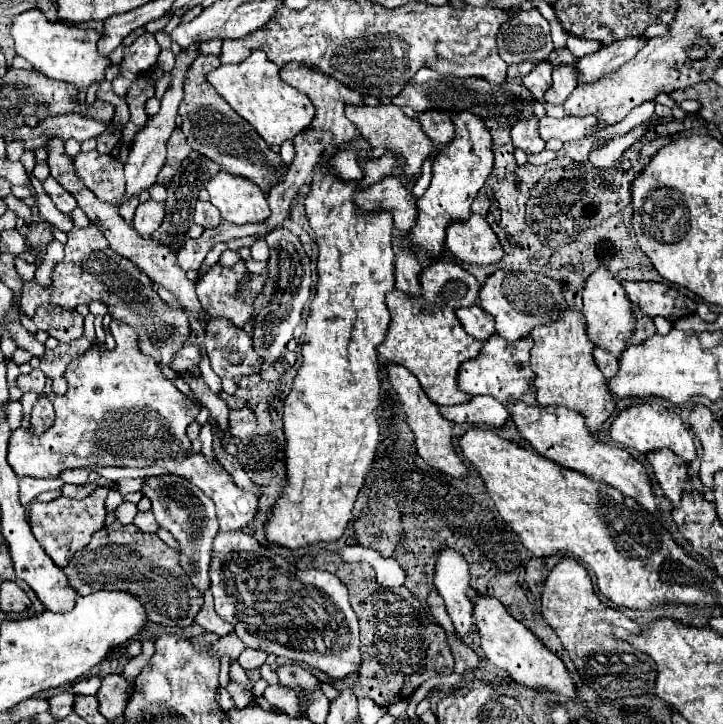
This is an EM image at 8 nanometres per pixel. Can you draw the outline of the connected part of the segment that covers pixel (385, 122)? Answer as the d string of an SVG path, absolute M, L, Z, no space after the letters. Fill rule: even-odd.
M381 104L381 106L347 106L345 108L345 116L355 124L355 128L361 132L361 138L365 138L371 144L371 156L379 158L383 156L383 152L387 148L391 148L401 162L403 174L407 174L407 178L415 180L421 174L421 164L429 154L437 152L437 144L433 144L421 130L419 120L411 120L409 116L403 114L403 110L395 104Z

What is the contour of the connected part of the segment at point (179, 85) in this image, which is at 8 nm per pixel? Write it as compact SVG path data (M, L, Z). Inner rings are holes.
M191 46L189 50L183 50L181 56L177 56L177 62L175 62L175 68L173 68L173 80L171 80L171 86L167 88L163 100L161 100L161 110L151 116L147 120L147 124L137 132L135 140L133 140L133 146L131 146L131 154L129 154L129 162L125 164L125 180L127 180L127 186L125 186L125 194L123 194L123 200L129 200L129 198L135 198L139 196L145 188L153 186L155 184L155 178L159 174L159 170L163 168L165 164L165 144L167 144L167 138L171 136L173 128L175 128L175 116L177 116L177 108L181 104L181 98L183 98L183 80L185 80L185 72L189 68L189 64L197 58L197 46Z

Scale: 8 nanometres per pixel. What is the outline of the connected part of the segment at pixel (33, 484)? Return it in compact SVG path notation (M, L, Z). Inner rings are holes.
M23 478L19 480L19 500L23 504L29 504L35 500L37 494L45 490L59 490L63 486L61 480L39 480L39 478Z

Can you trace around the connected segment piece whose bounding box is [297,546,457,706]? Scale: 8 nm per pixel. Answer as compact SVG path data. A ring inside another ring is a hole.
M313 546L311 552L297 562L297 566L319 568L319 570L337 574L343 580L343 584L347 584L349 588L349 602L361 626L363 660L359 664L359 670L355 670L353 674L342 680L335 680L324 674L323 682L331 684L336 690L351 686L358 698L371 698L379 706L383 704L389 706L409 698L427 678L435 676L435 672L443 672L443 674L453 672L453 656L447 646L447 636L453 636L453 638L457 636L455 636L451 618L447 616L447 608L435 590L429 594L429 606L435 612L435 618L433 618L431 612L427 612L427 608L421 606L421 600L415 598L413 592L409 592L405 586L401 586L395 592L377 586L373 568L369 568L369 564L357 564L357 570L353 570L353 566L347 566L341 558L335 558L335 554L331 554L329 550L321 546Z

